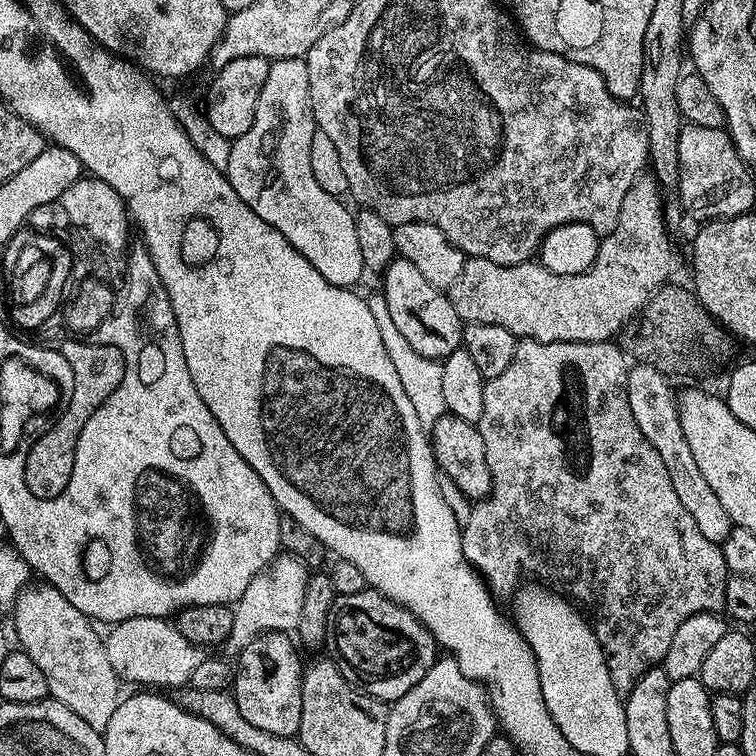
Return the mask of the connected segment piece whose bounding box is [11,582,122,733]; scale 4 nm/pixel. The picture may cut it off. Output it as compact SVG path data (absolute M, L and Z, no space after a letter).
M47 582L29 583L20 594L11 613L19 647L46 674L51 699L74 710L82 722L103 733L106 722L122 699L122 681L114 674L106 658L104 640L96 633L97 625L82 614L56 587Z

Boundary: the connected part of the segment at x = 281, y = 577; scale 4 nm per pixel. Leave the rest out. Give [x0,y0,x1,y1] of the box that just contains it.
[226,554,309,650]

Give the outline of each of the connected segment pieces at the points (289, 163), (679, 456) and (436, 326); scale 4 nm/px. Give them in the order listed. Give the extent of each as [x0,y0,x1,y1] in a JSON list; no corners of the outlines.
[[226,59,366,288],[628,363,733,545],[382,258,462,362]]

